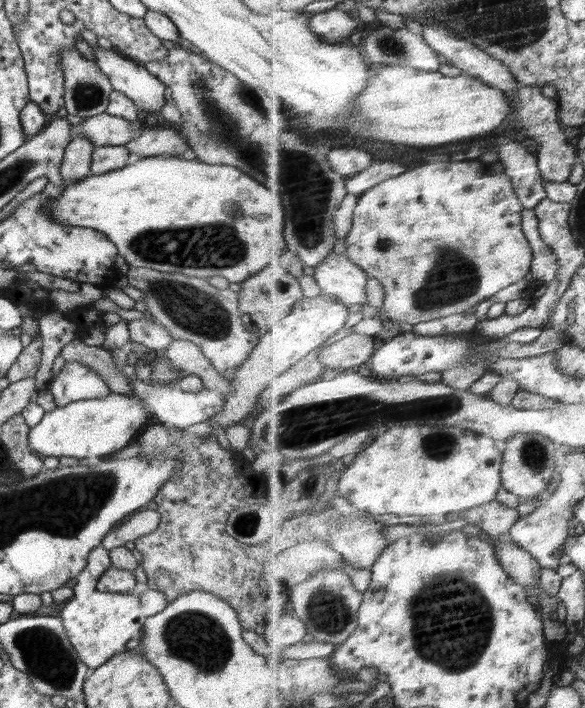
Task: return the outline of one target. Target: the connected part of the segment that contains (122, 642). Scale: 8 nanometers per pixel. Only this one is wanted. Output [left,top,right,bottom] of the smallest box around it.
[58,589,147,669]

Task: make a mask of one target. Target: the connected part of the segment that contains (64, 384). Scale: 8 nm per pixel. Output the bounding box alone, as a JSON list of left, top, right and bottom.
[48,361,110,407]

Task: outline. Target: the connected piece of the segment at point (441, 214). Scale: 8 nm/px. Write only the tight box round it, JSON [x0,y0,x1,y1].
[344,158,535,325]

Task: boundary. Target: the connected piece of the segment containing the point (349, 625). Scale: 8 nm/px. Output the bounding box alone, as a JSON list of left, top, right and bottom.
[289,570,364,646]

